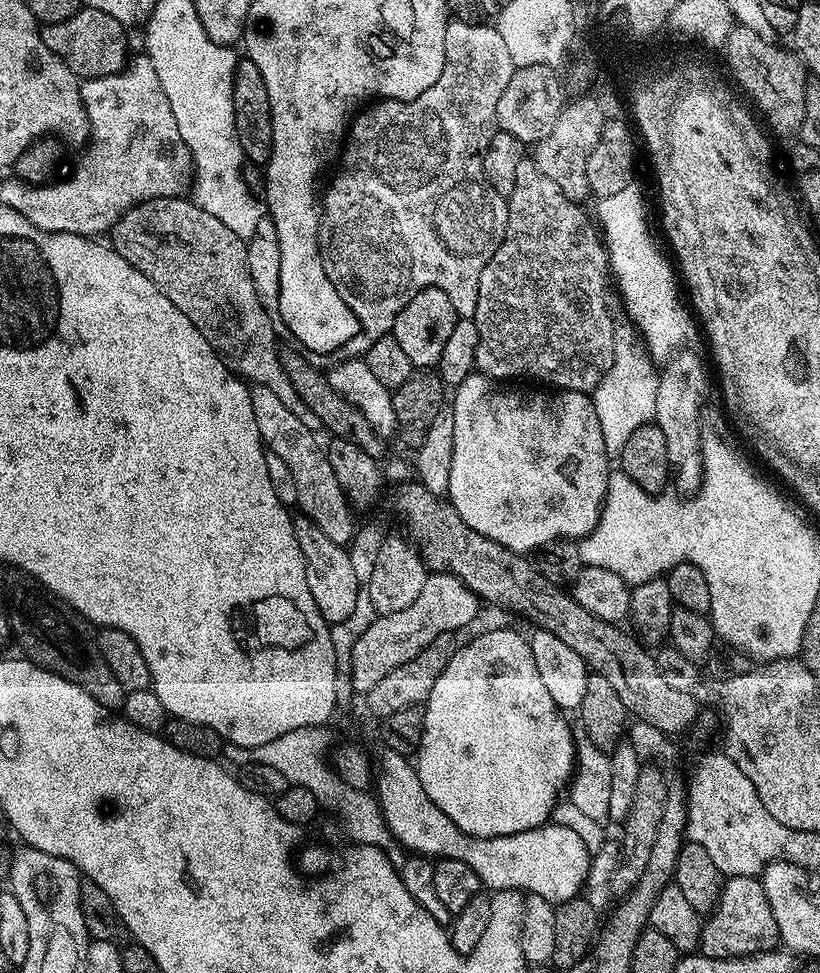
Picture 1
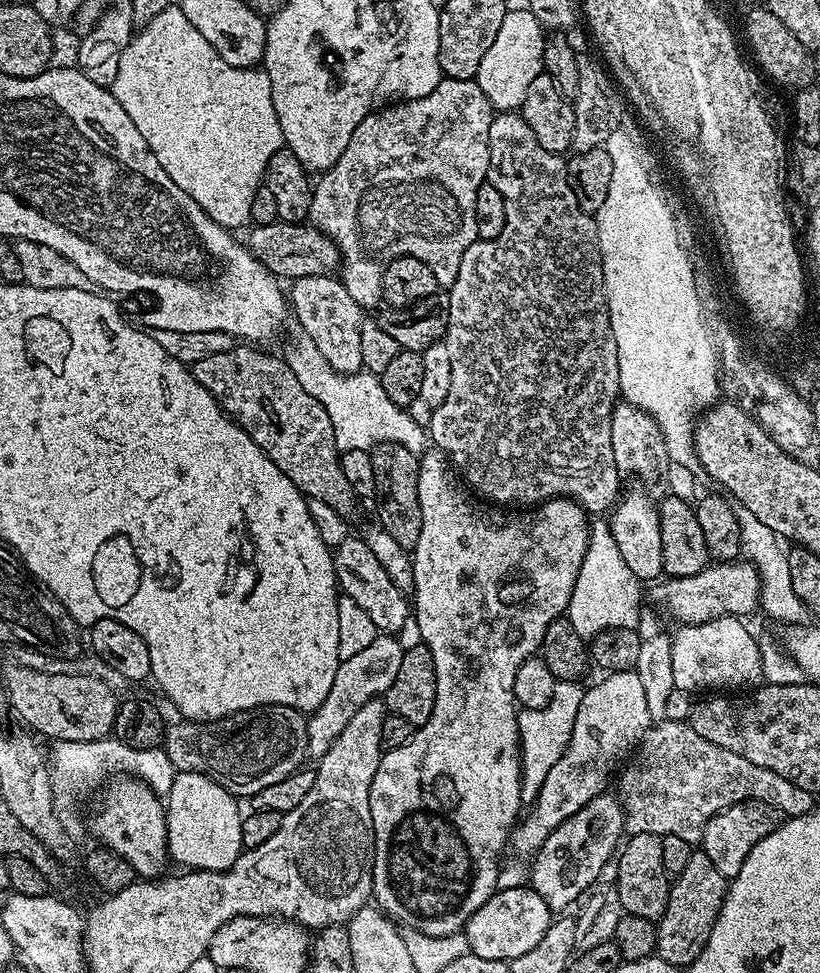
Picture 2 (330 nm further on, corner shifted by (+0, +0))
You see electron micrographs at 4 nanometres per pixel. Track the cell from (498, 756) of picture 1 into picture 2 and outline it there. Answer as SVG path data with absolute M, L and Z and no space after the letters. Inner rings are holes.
M428 450L420 456L420 469L418 470L418 502L422 505L422 534L418 534L418 542L415 548L411 549L410 555L412 558L412 573L414 574L414 624L416 620L416 628L420 631L419 639L427 644L430 654L434 658L434 674L436 675L436 697L434 698L434 714L430 714L430 718L425 724L419 725L413 731L410 742L406 742L406 746L398 746L398 750L390 750L384 752L378 762L378 770L374 770L374 778L370 782L370 818L374 826L374 862L372 863L372 895L375 907L379 908L389 920L399 921L401 925L413 924L413 929L419 930L423 936L455 936L467 924L468 919L478 911L492 893L497 891L496 879L502 867L500 855L503 854L504 848L509 847L510 837L513 828L518 823L518 817L522 812L520 803L520 731L518 730L518 705L514 698L514 674L518 674L518 666L522 666L522 662L526 662L530 657L537 655L540 643L544 640L546 634L546 626L550 626L552 620L557 619L558 614L563 613L568 606L568 599L574 590L574 582L578 578L578 570L582 566L582 558L588 549L588 534L590 531L590 516L583 508L574 500L566 500L557 498L554 500L546 500L542 504L537 504L531 510L516 510L513 516L507 516L505 509L500 506L493 506L491 503L485 502L483 499L477 498L466 487L463 480L460 479L455 468L448 463L447 456L439 450Z

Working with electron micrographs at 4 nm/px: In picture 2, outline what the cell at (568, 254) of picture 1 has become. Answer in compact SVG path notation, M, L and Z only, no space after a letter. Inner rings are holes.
M497 111L493 115L490 122L490 166L487 183L492 184L494 190L502 194L502 202L506 202L506 226L502 226L502 234L498 234L498 238L477 239L476 243L468 247L466 254L462 254L462 266L458 266L458 278L454 278L452 287L447 289L448 328L442 342L450 354L450 391L446 394L446 402L431 409L432 417L428 424L426 420L427 435L431 443L433 440L436 443L433 445L447 456L448 463L456 469L465 485L470 486L477 497L493 505L535 506L546 500L563 498L576 501L589 514L607 513L621 495L622 474L614 462L614 446L610 444L610 422L612 411L616 409L622 393L618 374L618 346L610 330L596 221L582 210L582 206L578 206L578 198L568 177L565 157L559 152L546 150L546 146L542 146L542 142L534 138L534 130L526 126L519 111Z

